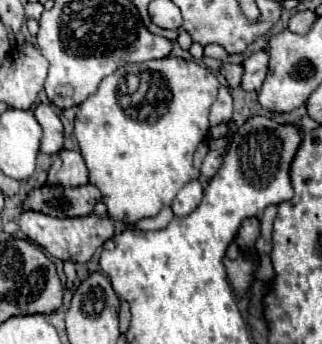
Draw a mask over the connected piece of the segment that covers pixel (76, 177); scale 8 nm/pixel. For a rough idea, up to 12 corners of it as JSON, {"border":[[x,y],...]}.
{"border":[[61,150],[51,164],[49,186],[87,184],[79,152]]}

